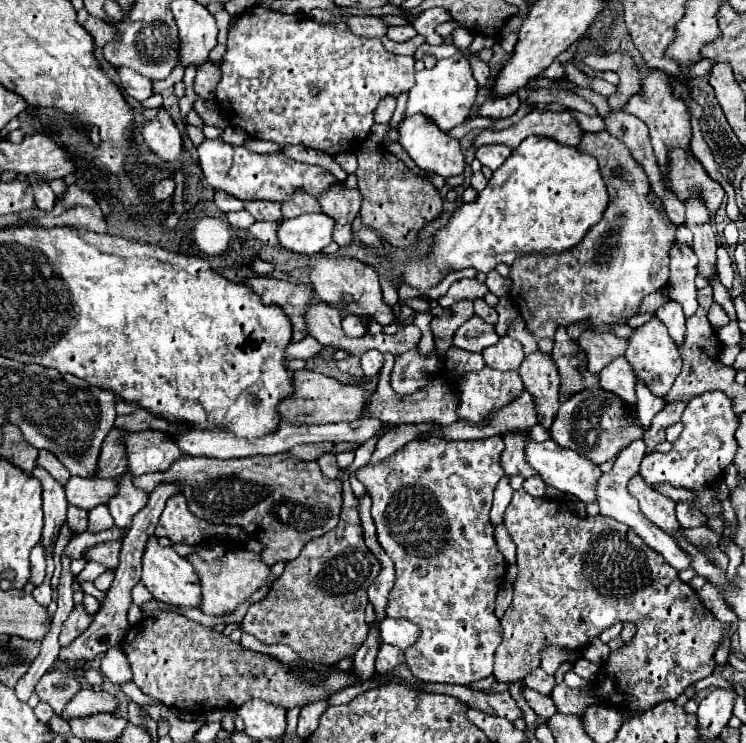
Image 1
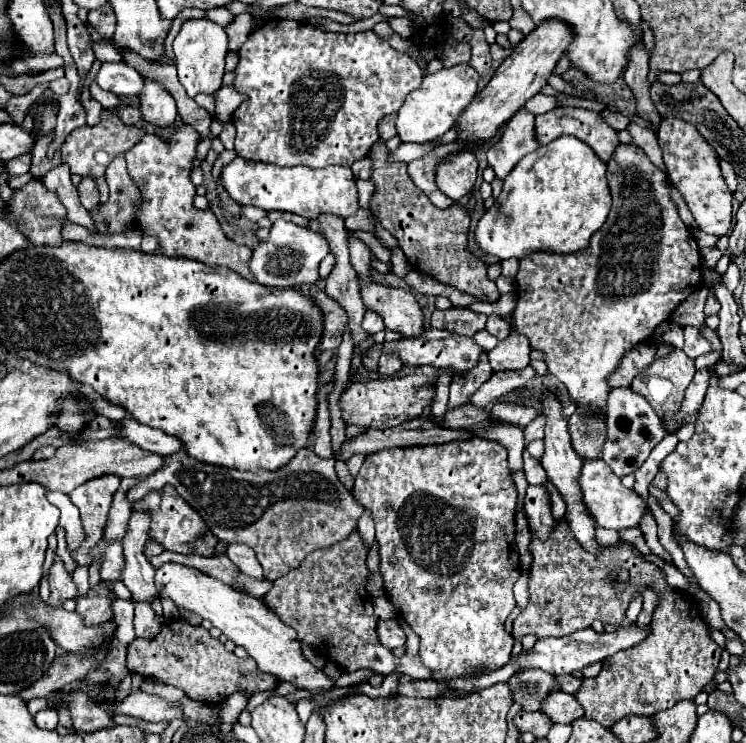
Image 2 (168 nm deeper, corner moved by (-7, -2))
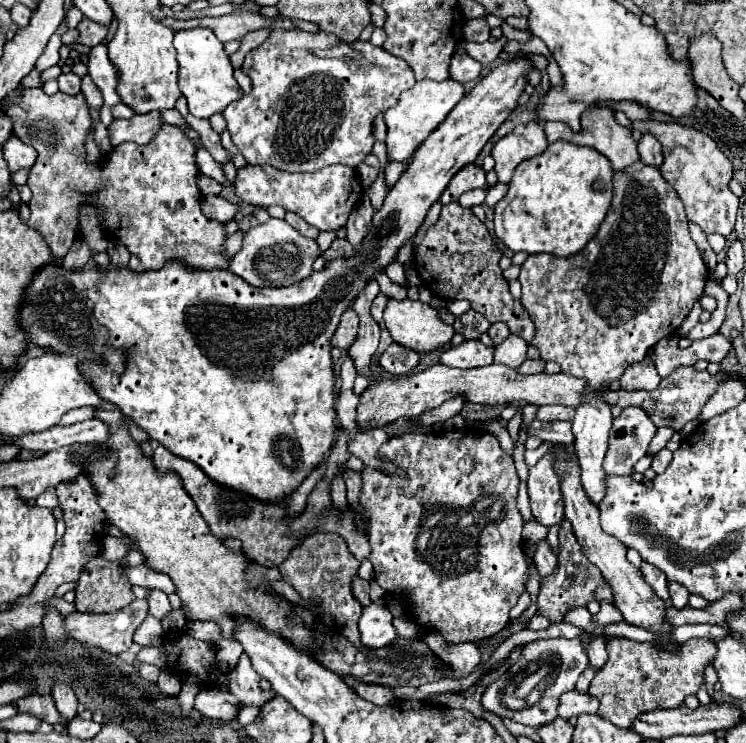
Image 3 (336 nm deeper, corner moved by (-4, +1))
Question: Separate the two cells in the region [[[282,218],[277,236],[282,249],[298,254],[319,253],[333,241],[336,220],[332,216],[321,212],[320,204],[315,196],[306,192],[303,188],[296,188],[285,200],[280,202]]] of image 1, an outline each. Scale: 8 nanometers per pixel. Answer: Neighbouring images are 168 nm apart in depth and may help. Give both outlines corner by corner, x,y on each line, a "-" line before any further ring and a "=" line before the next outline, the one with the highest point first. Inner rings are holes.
296,188
285,200
280,202
283,220
299,217
302,214
321,213
320,204
315,196
303,188
=
325,213
281,220
277,236
282,249
298,254
319,253
333,241
336,220

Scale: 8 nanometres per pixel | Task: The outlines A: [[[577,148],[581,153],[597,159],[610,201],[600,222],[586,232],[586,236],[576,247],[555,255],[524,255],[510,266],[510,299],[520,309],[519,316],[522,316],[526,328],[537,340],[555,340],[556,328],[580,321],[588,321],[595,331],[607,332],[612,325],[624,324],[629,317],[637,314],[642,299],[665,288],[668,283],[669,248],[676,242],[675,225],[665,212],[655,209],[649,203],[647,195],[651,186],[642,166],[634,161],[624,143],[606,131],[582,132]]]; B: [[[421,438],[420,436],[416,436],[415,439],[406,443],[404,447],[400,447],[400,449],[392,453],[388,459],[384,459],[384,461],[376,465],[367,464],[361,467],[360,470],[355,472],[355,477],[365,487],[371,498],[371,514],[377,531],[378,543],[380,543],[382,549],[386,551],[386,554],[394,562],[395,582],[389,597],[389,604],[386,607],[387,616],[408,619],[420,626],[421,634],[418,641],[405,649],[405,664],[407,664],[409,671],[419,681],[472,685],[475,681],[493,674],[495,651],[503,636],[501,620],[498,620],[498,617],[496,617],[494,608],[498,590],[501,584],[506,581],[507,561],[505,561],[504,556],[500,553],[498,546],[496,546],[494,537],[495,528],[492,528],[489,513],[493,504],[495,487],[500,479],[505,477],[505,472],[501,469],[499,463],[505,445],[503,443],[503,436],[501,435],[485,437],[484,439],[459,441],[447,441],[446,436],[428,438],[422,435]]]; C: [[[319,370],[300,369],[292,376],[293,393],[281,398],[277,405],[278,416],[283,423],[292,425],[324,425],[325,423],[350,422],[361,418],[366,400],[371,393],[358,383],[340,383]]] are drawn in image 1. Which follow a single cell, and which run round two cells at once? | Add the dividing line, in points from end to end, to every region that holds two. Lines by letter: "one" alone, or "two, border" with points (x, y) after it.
A: one
B: one
C: one

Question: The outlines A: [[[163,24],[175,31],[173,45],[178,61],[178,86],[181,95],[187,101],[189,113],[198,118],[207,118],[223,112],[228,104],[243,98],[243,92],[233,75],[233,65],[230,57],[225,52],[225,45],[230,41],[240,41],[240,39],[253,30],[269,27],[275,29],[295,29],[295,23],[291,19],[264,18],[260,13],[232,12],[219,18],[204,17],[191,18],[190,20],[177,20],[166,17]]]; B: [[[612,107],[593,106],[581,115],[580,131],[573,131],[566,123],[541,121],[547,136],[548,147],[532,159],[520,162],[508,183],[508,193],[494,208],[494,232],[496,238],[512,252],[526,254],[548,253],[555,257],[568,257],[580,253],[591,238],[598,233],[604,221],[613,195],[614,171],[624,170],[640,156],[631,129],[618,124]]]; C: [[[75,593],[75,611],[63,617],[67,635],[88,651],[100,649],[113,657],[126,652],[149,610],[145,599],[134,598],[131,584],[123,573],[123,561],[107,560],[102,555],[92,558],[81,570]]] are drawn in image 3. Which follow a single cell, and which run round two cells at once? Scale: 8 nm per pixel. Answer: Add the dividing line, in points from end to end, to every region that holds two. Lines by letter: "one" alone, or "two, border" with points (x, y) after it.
A: two, border (175, 31), (197, 26), (207, 27), (225, 44)
B: two, border (549, 143), (556, 140), (567, 140), (573, 143), (588, 145), (597, 149), (614, 170)
C: two, border (135, 599), (112, 612), (96, 614), (75, 611)

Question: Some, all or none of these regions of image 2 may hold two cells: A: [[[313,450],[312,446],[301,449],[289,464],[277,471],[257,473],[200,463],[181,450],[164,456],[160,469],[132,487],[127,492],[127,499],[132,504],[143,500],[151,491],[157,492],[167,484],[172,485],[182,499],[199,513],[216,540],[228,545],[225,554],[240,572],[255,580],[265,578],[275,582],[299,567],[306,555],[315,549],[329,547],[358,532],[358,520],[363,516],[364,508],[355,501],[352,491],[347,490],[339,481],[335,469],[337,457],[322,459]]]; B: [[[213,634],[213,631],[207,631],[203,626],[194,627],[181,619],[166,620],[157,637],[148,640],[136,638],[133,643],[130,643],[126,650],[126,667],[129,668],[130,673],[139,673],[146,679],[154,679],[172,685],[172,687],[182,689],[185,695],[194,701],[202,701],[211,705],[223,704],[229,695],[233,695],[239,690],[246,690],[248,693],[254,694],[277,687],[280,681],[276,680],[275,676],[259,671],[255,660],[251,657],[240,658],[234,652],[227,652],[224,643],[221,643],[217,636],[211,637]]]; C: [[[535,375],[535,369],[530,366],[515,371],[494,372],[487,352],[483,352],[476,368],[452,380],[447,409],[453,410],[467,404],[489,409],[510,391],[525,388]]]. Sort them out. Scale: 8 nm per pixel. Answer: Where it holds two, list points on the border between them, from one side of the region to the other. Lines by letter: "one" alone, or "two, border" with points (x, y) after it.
A: two, border (228, 546), (231, 543), (246, 544), (253, 551), (254, 557), (263, 570), (264, 577)
B: one
C: two, border (493, 371), (492, 375), (470, 397), (470, 403)

